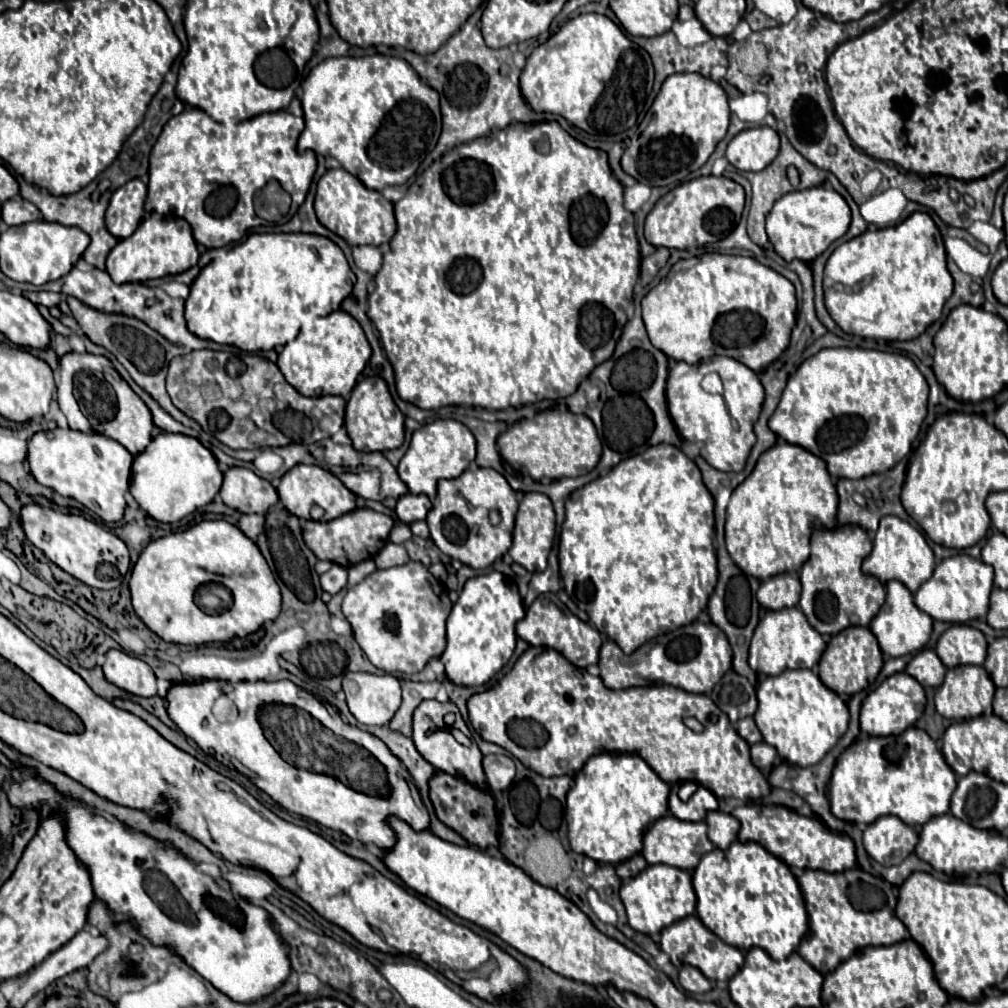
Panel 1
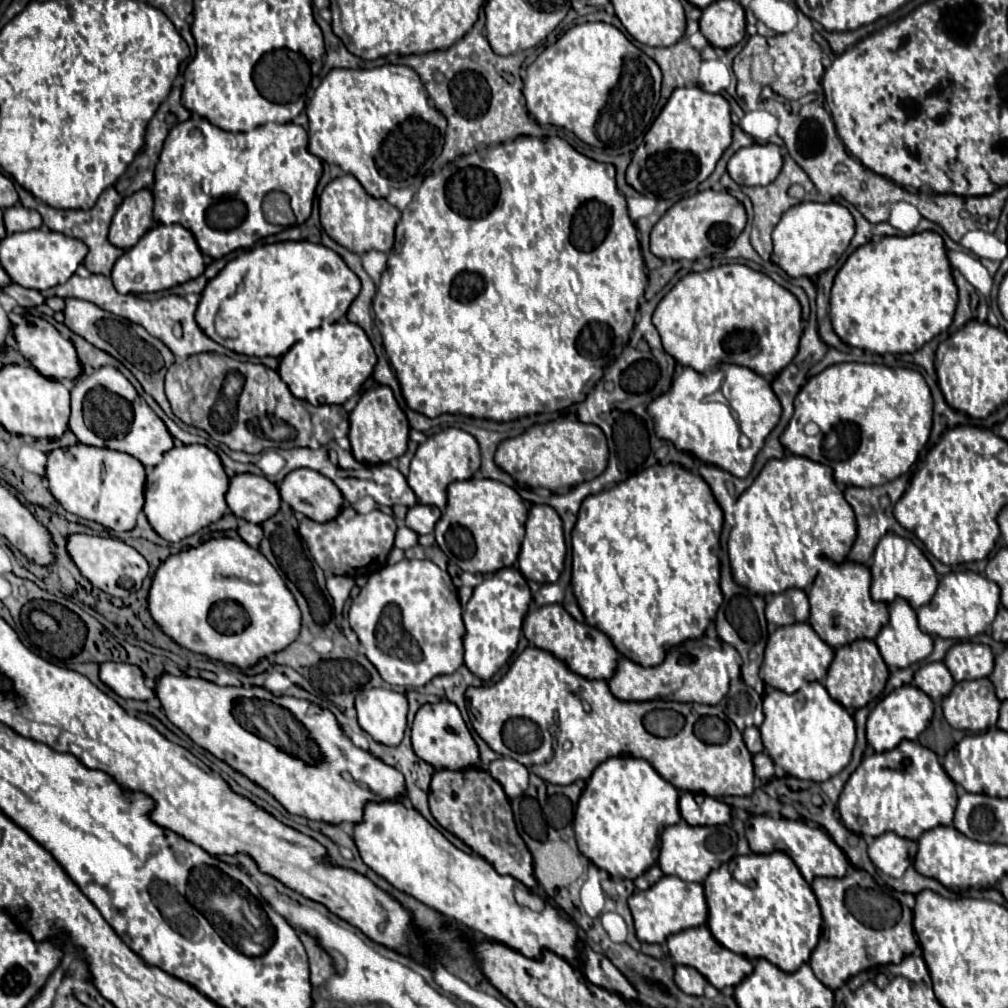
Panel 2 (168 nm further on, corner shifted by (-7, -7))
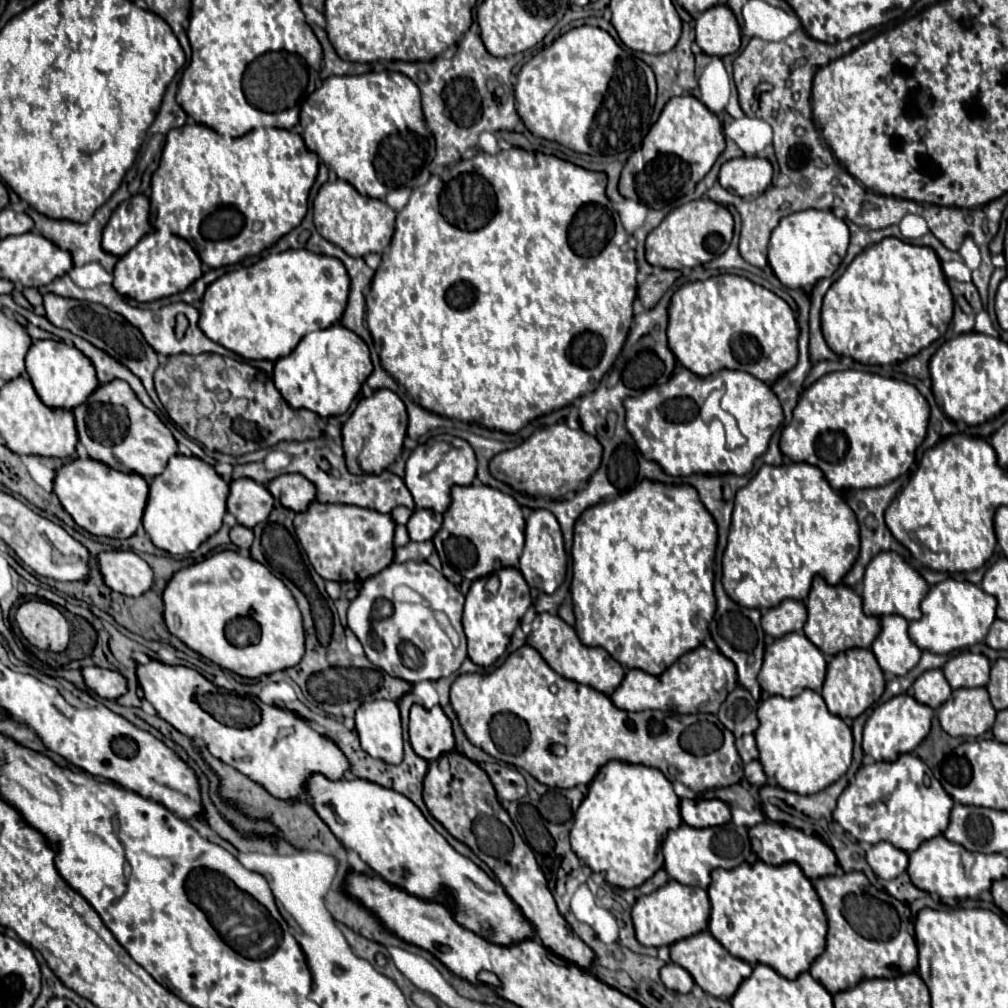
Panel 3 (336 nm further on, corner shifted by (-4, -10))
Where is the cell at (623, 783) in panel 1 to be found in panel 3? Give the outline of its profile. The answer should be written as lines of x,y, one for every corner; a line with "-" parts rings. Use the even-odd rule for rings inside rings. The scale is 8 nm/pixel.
619,760
607,762
581,802
571,830
573,852
611,886
637,888
663,868
661,844
671,828
683,822
673,784
657,770

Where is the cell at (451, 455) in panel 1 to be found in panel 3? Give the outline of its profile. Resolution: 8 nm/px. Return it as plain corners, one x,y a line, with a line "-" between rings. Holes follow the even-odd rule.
439,434
429,438
425,444
419,444
405,466
405,484
417,504
417,508
427,508
443,514
451,504
451,486
471,486
475,480
477,460
469,442
455,438
451,434

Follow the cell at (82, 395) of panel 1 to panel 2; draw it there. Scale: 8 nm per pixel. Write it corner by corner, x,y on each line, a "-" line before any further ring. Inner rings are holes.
112,365
94,369
90,375
82,375
72,391
72,415
70,429
84,445
106,447
124,451
136,457
144,467
154,467
162,461
162,455
172,449
172,435
162,419
148,407
148,403
136,393
132,383

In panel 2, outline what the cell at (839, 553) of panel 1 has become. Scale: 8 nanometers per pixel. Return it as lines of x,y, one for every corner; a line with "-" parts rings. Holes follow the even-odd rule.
822,559
818,575
808,591
810,619
808,623
830,647
842,647
856,639
874,639
888,621
888,605
870,597
870,569
864,563
844,561
834,563

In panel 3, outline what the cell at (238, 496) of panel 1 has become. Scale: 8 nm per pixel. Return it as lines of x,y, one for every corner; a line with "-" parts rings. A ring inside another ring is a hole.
239,478
231,482
227,510
239,524
253,528
255,524
267,520
269,512
273,510
273,496
263,484
257,484
251,478

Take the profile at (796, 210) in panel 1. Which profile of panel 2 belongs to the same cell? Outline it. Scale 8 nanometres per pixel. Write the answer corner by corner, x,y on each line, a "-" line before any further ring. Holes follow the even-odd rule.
798,203
790,207
780,223
774,227
774,259
790,277
814,277
838,263
846,251
850,239
854,237
854,217
852,213
836,203

